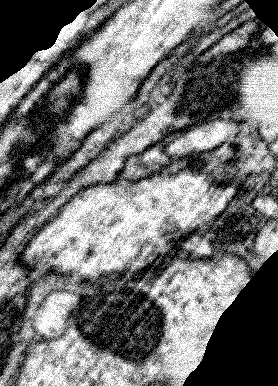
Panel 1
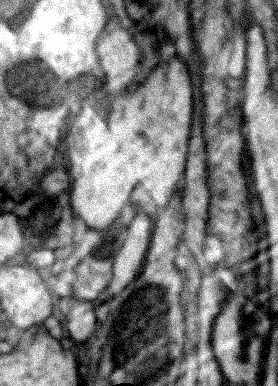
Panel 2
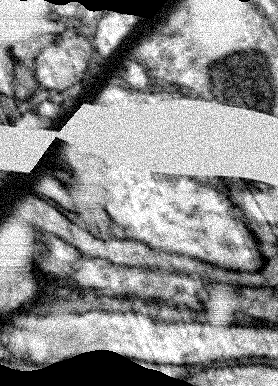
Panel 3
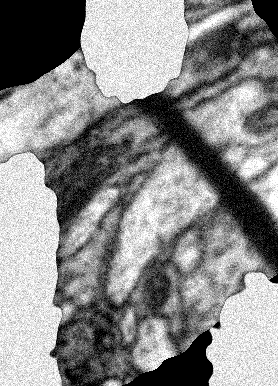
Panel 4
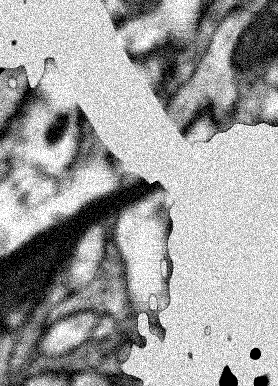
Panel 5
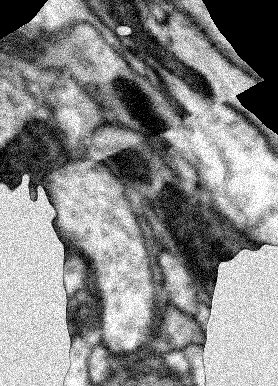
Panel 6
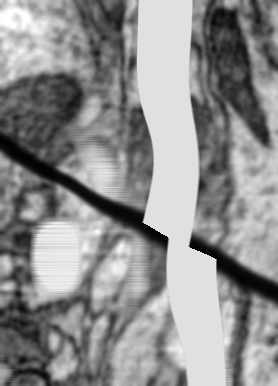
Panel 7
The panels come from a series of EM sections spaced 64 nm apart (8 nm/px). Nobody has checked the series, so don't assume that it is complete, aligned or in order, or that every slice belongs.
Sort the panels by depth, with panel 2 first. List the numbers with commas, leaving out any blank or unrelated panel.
2, 3, 1, 5, 4, 6, 7

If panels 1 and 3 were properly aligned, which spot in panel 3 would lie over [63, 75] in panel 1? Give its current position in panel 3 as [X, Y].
[49, 347]

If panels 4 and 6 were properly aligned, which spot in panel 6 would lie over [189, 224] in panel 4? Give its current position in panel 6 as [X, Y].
[80, 247]

